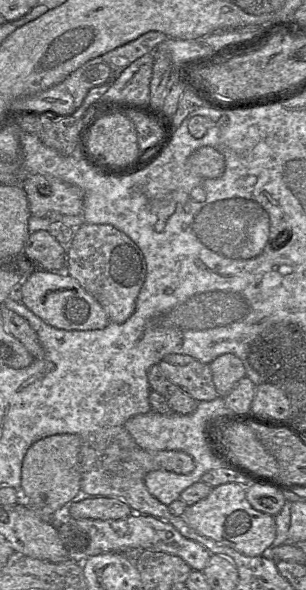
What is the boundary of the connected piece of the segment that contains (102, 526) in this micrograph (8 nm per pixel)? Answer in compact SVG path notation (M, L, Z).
M132 509L130 516L119 520L70 518L56 530L69 554L69 560L80 563L99 554L151 550L178 556L193 570L203 571L212 555L201 544L185 538L171 524Z

